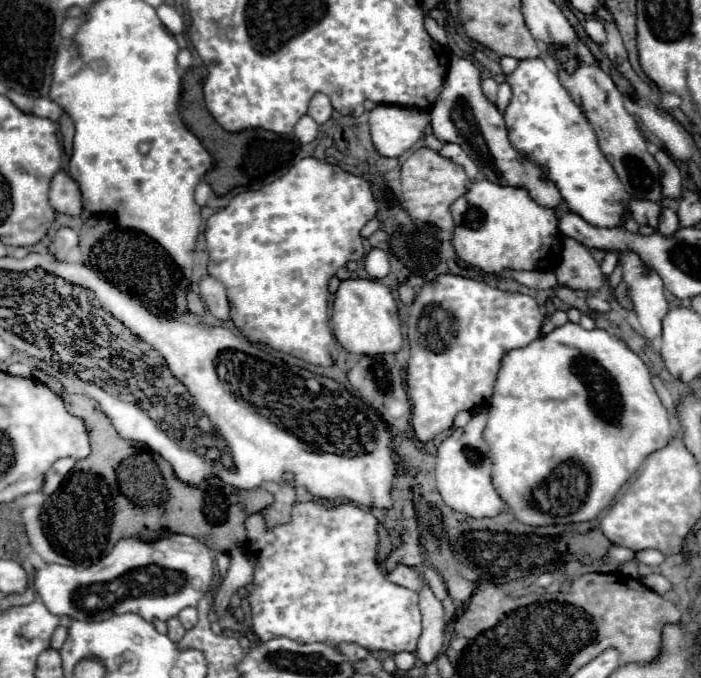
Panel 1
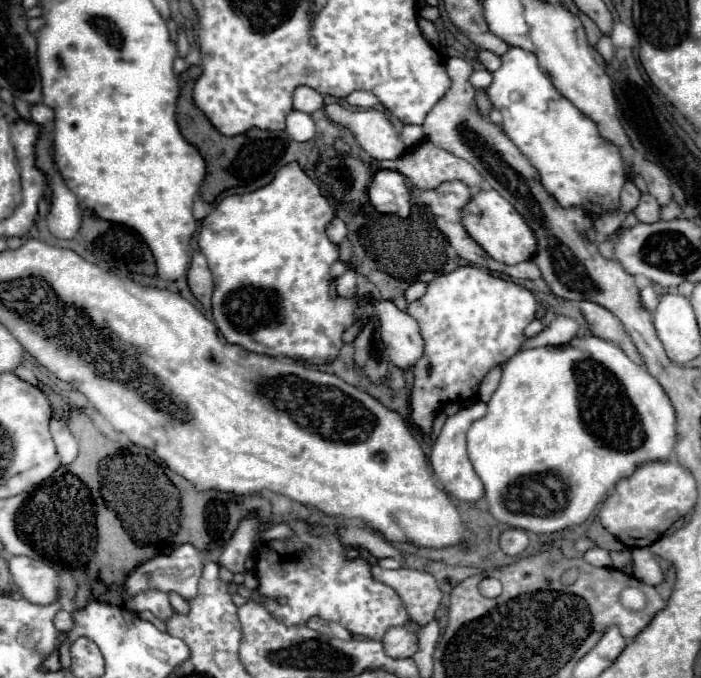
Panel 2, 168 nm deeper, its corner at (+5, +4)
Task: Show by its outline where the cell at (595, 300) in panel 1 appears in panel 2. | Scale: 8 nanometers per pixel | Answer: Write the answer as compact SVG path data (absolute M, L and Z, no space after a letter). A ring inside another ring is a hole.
M581 300L579 302L579 308L589 324L589 330L595 334L595 336L601 336L603 340L611 340L611 342L617 342L621 344L623 352L627 352L627 356L637 362L637 364L643 364L641 360L641 354L637 352L637 348L633 346L633 342L629 340L627 332L623 330L621 322L603 306L595 304L595 302L589 302L589 300Z

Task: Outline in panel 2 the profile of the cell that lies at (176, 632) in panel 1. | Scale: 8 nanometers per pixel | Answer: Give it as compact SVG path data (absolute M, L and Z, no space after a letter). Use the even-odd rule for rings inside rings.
M145 592L145 596L135 596L133 600L127 600L125 606L133 612L149 610L163 622L167 622L173 616L173 608L171 608L165 592Z

